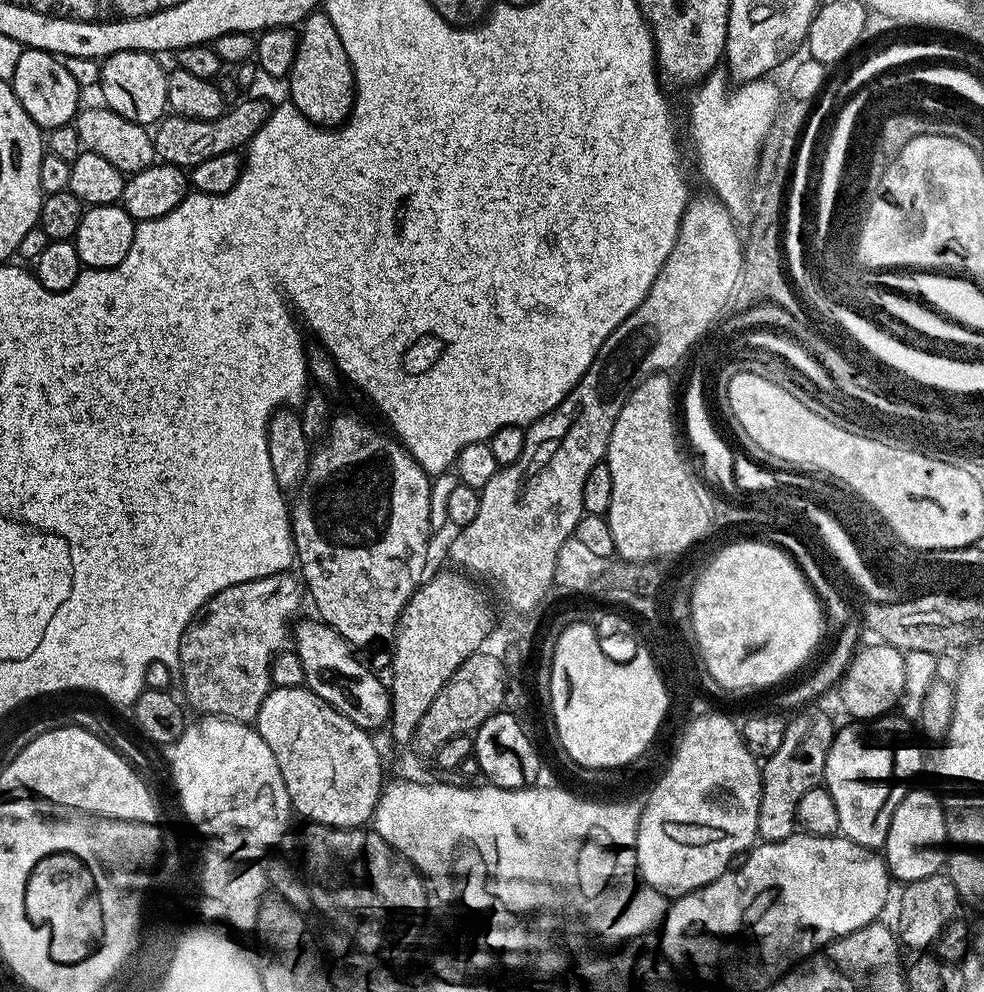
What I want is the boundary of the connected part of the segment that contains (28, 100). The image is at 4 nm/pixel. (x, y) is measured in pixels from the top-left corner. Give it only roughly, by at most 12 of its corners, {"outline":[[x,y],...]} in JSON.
{"outline":[[25,47],[10,83],[42,130],[75,121],[82,89],[61,57]]}

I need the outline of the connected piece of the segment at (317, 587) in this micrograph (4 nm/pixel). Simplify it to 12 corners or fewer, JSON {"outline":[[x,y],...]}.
{"outline":[[333,415],[290,504],[315,615],[395,641],[433,477]]}

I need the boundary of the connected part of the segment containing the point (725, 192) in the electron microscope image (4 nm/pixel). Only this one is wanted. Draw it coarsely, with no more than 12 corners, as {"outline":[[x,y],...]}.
{"outline":[[705,79],[692,100],[700,172],[728,208],[752,192],[782,92]]}

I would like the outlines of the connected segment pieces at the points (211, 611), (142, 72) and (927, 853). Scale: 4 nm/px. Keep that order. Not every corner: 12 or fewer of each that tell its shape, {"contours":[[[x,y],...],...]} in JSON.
{"contours":[[[291,571],[218,590],[184,631],[189,709],[255,721],[289,643]],[[151,52],[103,57],[98,92],[145,126],[169,111],[168,72]],[[921,786],[902,798],[882,849],[900,882],[945,867],[944,804]]]}

